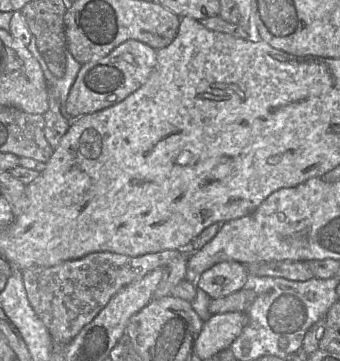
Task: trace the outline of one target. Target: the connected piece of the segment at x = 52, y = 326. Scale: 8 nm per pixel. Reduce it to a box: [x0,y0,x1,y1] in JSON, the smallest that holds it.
[22,249,183,344]

